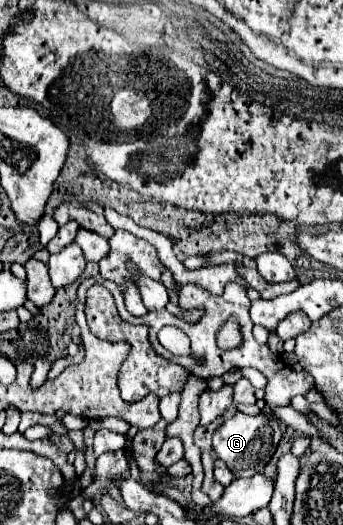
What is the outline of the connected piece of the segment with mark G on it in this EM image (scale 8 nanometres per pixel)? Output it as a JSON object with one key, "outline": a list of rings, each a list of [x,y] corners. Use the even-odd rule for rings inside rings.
{"outline":[[[235,412],[213,432],[213,452],[231,470],[235,470],[235,476],[243,476],[243,474],[249,476],[253,472],[261,472],[261,468],[271,458],[271,452],[275,450],[279,440],[281,440],[281,428],[277,420],[271,420],[265,414],[247,416],[247,414]]]}

